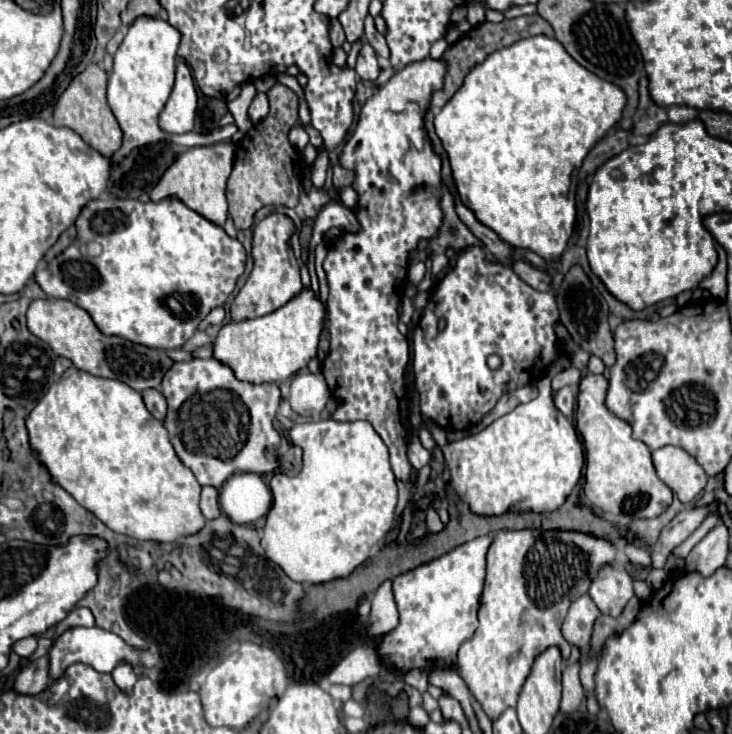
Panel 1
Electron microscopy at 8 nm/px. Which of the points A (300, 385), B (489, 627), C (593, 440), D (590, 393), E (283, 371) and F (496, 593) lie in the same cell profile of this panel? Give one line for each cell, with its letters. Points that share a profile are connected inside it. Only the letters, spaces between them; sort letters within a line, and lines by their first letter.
A
B F
C D
E

